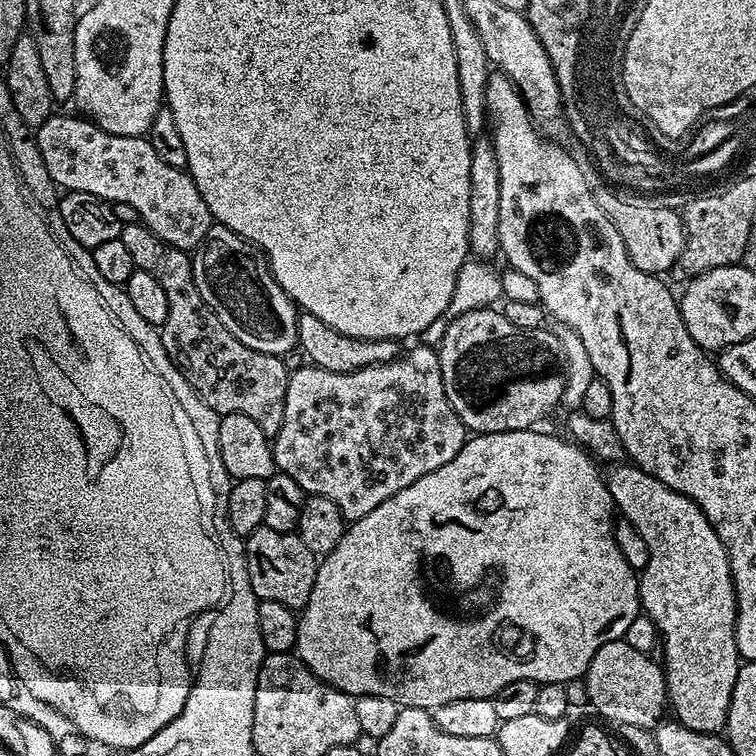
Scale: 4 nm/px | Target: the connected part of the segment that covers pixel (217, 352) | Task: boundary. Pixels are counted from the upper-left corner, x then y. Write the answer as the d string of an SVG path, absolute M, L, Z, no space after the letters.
M125 224L120 229L120 239L134 258L134 266L146 274L158 278L162 290L166 294L166 302L170 302L170 314L166 314L166 322L159 329L160 341L164 344L166 354L176 362L177 368L188 379L192 389L220 416L226 414L246 414L246 418L258 422L269 438L275 438L278 430L282 430L282 414L286 410L286 386L290 368L284 365L285 361L278 356L262 354L258 350L250 350L226 326L222 326L222 318L210 310L210 306L198 294L198 286L194 282L191 255L178 246L170 246L158 238L145 224Z

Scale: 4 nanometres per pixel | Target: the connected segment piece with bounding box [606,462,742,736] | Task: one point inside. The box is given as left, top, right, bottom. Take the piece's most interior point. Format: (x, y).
(686, 587)

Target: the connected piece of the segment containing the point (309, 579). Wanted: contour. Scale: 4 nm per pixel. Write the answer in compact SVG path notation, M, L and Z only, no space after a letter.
M258 527L246 538L244 557L246 570L250 574L250 586L257 600L282 602L282 606L287 608L303 610L310 598L310 590L314 590L318 558L296 532Z

